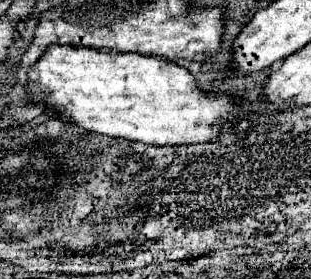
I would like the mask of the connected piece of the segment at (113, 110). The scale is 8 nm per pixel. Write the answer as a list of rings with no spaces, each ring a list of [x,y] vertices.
[[[79,46],[47,48],[47,52],[43,52],[43,58],[29,70],[27,98],[31,102],[39,102],[41,98],[45,98],[47,110],[59,112],[83,130],[155,146],[215,142],[221,136],[219,128],[223,124],[223,118],[237,108],[237,94],[215,94],[199,88],[195,76],[175,62],[143,54],[99,52]]]

